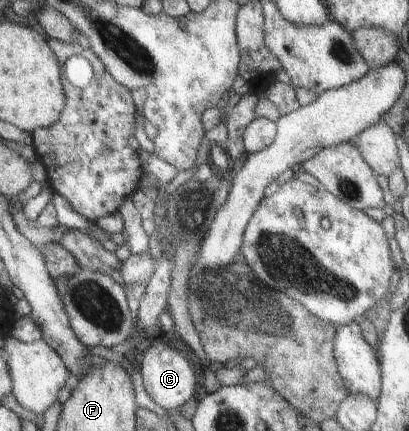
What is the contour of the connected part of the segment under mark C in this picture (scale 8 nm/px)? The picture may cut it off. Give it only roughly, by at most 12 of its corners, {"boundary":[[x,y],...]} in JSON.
{"boundary":[[161,336],[139,369],[167,411],[195,395],[189,361]]}

